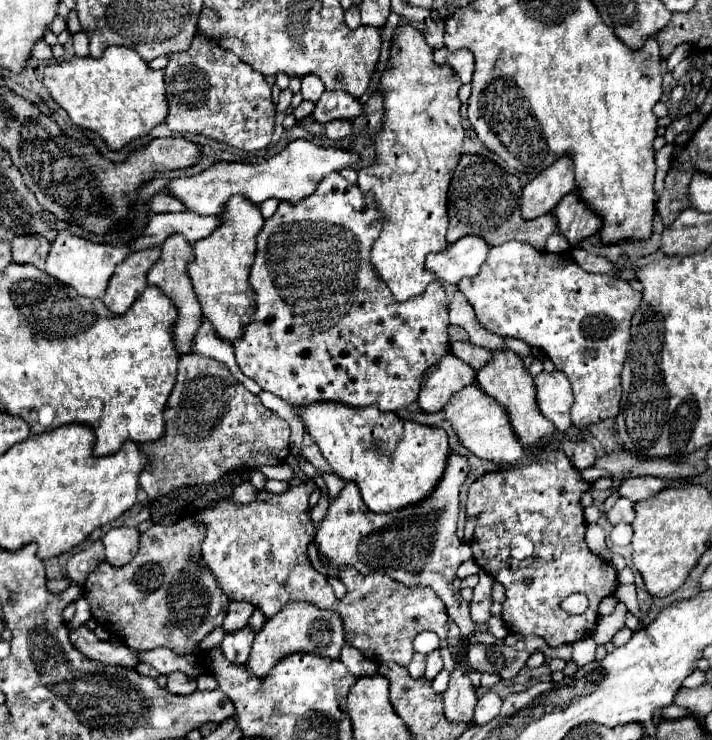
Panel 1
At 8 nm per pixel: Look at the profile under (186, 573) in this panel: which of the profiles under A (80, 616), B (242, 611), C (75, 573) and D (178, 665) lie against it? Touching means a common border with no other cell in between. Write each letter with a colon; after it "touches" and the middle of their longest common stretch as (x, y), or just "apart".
A: touches (88, 605)
B: touches (226, 613)
C: touches (92, 571)
D: touches (169, 648)

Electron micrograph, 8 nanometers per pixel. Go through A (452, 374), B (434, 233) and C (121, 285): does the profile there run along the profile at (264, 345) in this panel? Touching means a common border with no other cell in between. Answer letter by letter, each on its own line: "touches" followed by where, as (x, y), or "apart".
A: touches (426, 372)
B: touches (376, 236)
C: apart

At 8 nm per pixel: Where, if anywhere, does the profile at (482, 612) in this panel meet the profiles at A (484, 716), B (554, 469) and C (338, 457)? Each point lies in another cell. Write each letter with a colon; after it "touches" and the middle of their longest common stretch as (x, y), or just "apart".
A: apart
B: touches (488, 574)
C: apart

